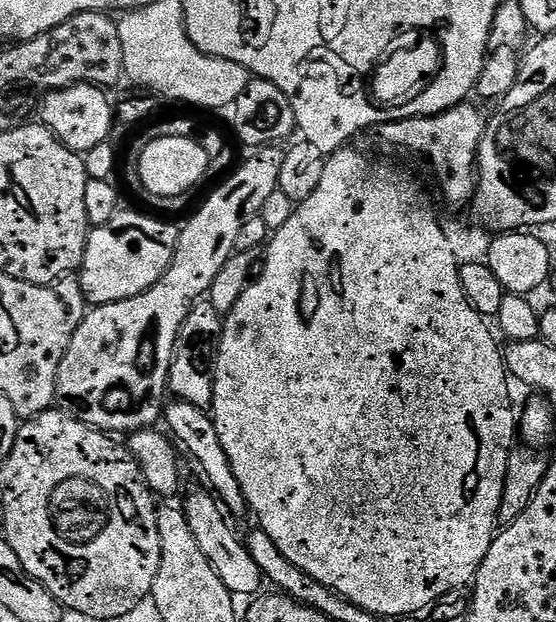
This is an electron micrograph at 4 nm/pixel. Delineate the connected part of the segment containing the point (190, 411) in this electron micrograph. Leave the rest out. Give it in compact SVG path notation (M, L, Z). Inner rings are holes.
M174 399L166 403L163 413L163 424L168 435L182 449L189 451L189 456L195 463L201 464L205 471L205 480L214 496L230 513L245 512L247 505L245 495L239 486L239 478L235 478L235 470L231 470L231 462L227 462L227 450L223 450L223 442L219 442L219 430L215 430L212 415L199 406L191 406L191 402ZM185 447L185 448L184 448ZM233 511L233 512L232 512Z

